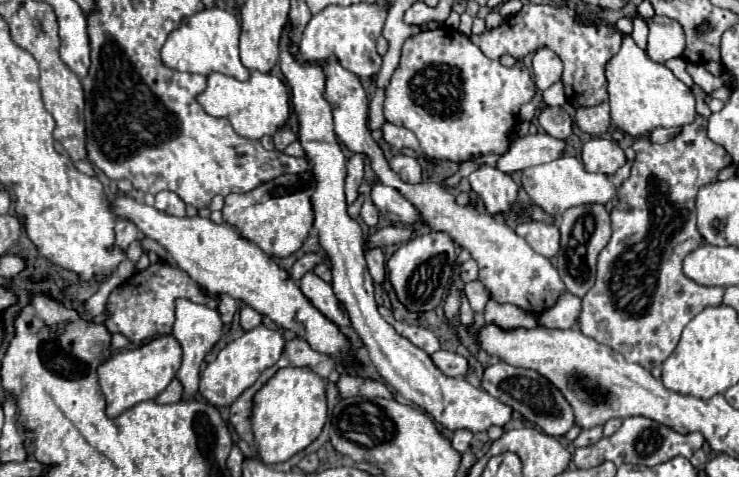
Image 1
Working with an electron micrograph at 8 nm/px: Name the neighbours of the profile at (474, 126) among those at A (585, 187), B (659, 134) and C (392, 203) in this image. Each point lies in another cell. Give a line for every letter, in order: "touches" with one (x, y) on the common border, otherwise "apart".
A: apart
B: apart
C: apart

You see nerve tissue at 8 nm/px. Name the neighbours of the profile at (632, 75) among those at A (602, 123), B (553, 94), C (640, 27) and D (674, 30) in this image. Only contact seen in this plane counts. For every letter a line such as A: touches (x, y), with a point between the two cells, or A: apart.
A: touches (610, 114)
B: apart
C: touches (636, 43)
D: touches (651, 58)

